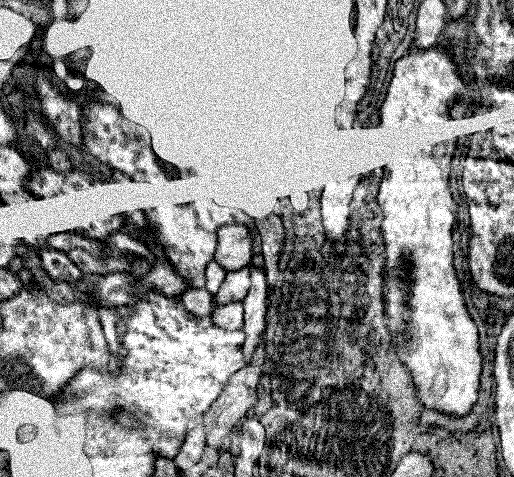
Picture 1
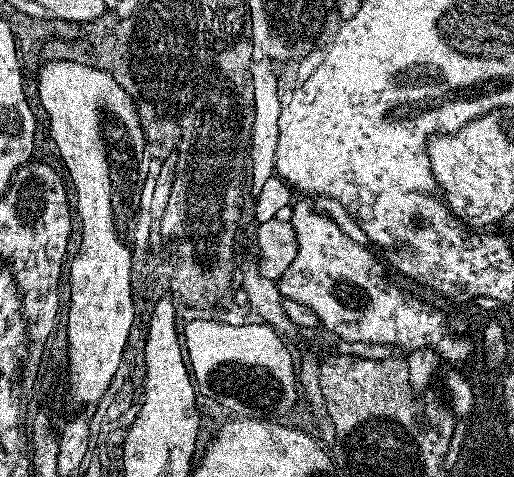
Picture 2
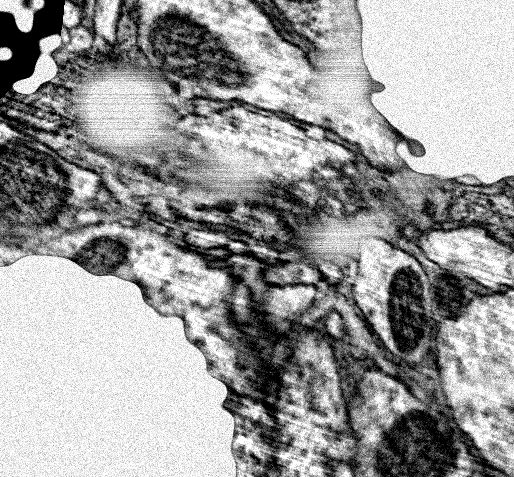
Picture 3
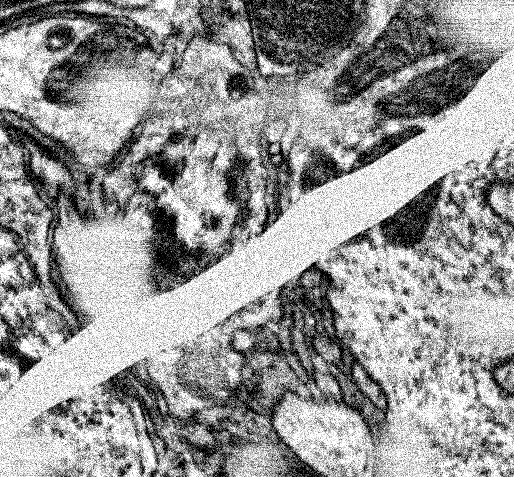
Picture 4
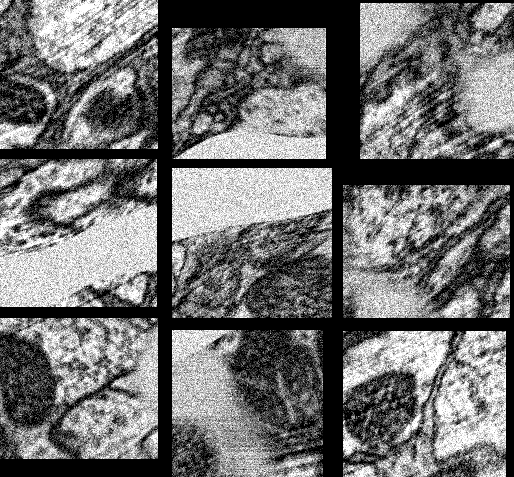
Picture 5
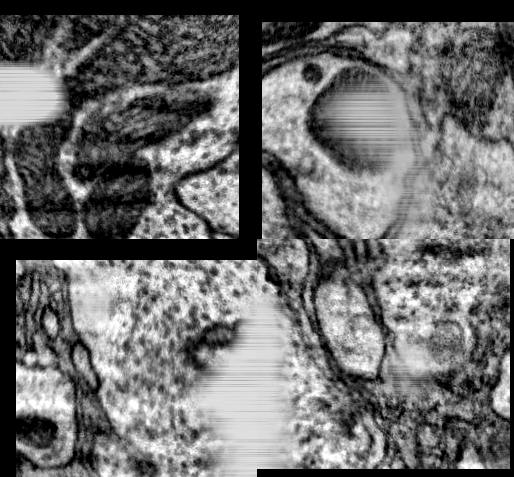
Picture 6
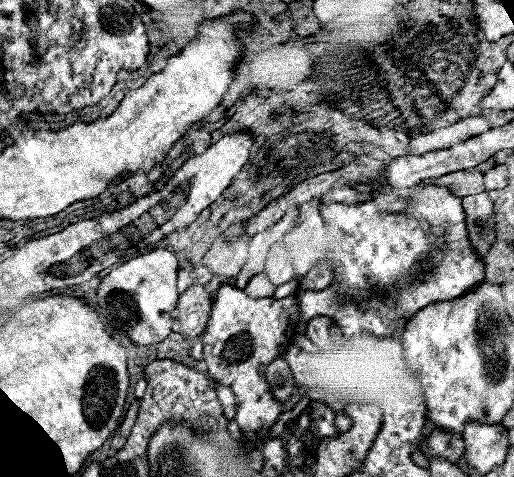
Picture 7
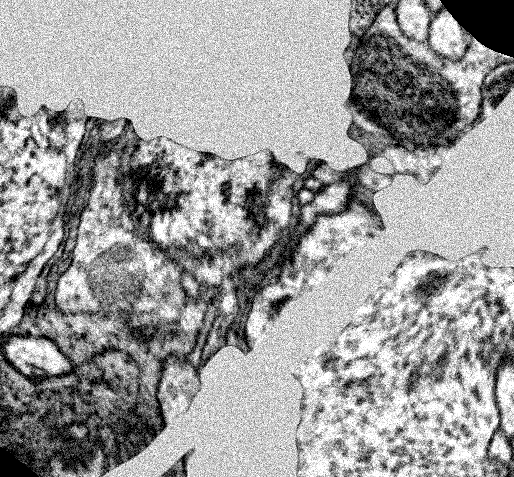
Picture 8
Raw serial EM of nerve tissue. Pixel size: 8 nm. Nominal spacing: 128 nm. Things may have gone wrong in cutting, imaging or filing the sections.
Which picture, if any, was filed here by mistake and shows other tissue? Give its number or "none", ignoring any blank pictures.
none

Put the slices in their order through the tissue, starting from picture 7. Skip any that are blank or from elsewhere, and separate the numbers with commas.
7, 1, 2, 3, 5, 6, 4, 8

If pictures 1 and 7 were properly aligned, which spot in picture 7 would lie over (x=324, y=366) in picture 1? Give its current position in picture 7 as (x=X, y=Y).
(x=308, y=122)

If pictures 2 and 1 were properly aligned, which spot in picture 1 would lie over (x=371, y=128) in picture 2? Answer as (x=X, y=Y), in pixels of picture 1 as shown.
(x=150, y=362)

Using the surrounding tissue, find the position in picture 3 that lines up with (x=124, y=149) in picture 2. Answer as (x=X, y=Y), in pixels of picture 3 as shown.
(x=214, y=68)

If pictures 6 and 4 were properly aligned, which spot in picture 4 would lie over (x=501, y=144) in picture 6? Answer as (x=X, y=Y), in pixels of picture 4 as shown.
(x=233, y=81)

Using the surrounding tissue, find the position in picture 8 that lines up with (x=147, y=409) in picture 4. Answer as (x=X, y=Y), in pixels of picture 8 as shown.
(x=46, y=264)

